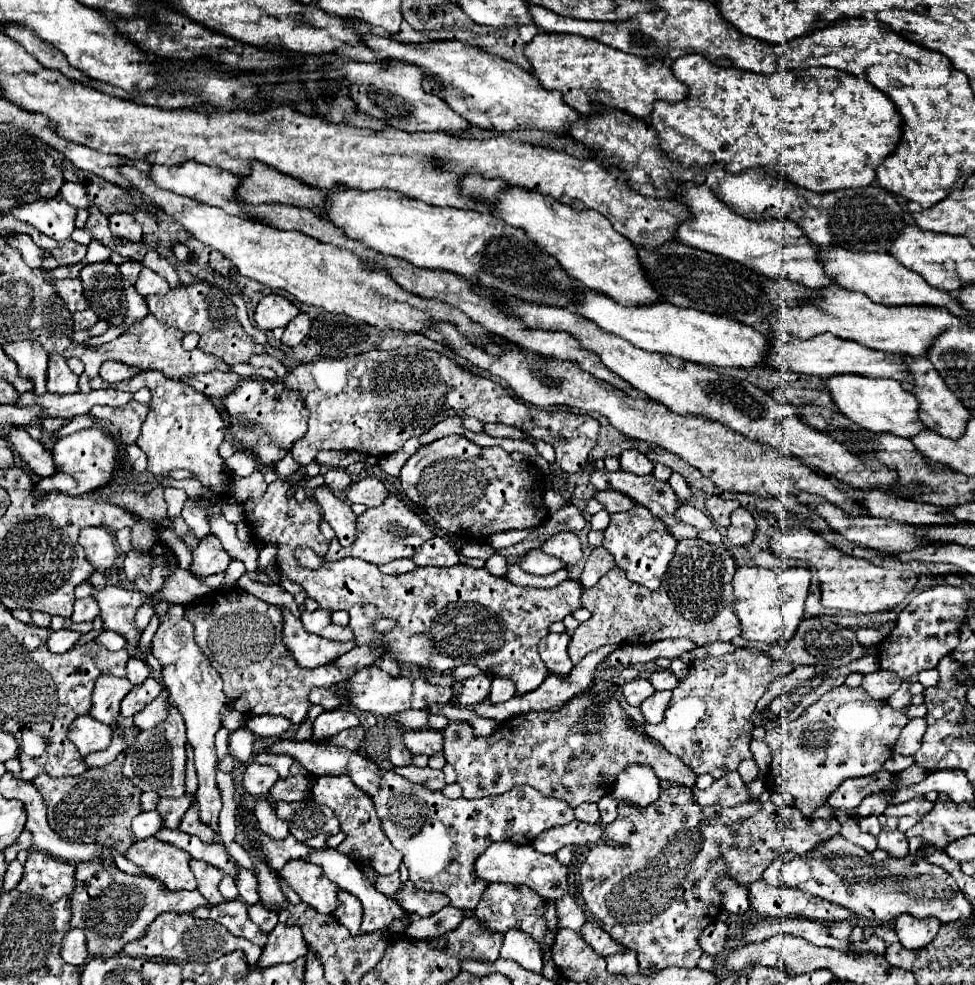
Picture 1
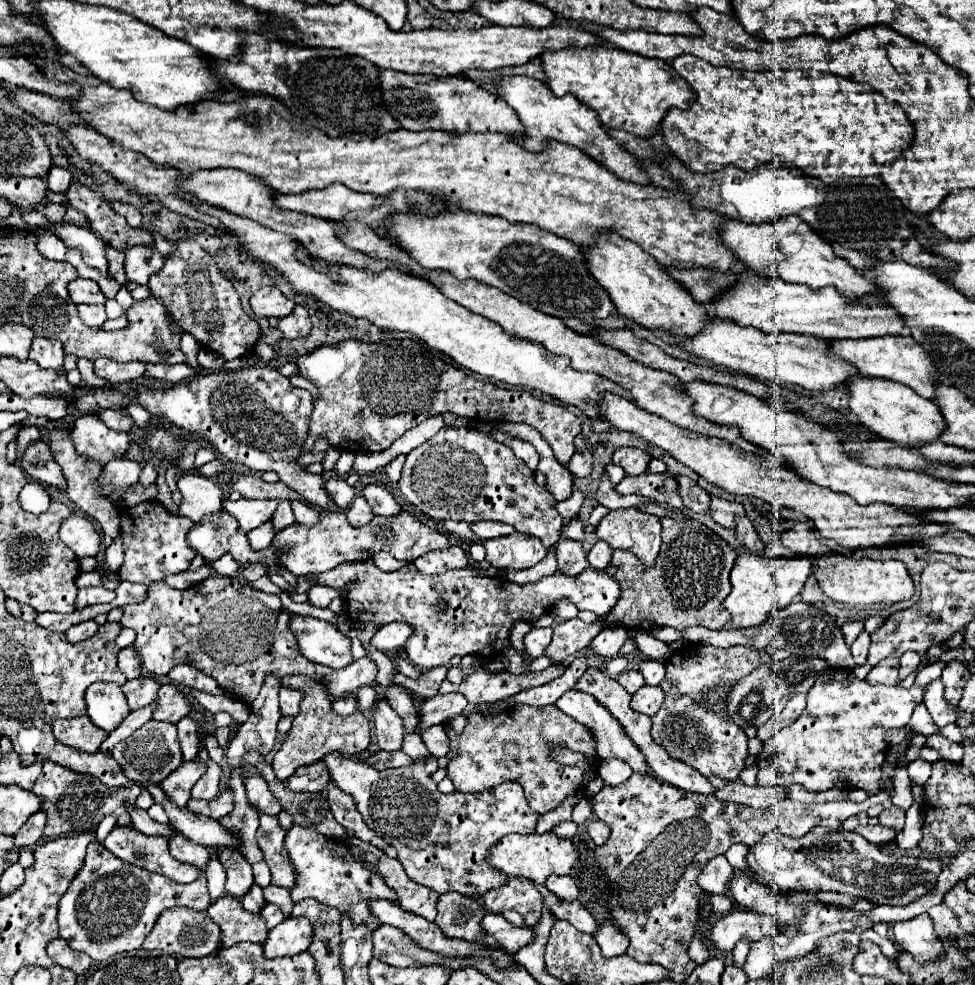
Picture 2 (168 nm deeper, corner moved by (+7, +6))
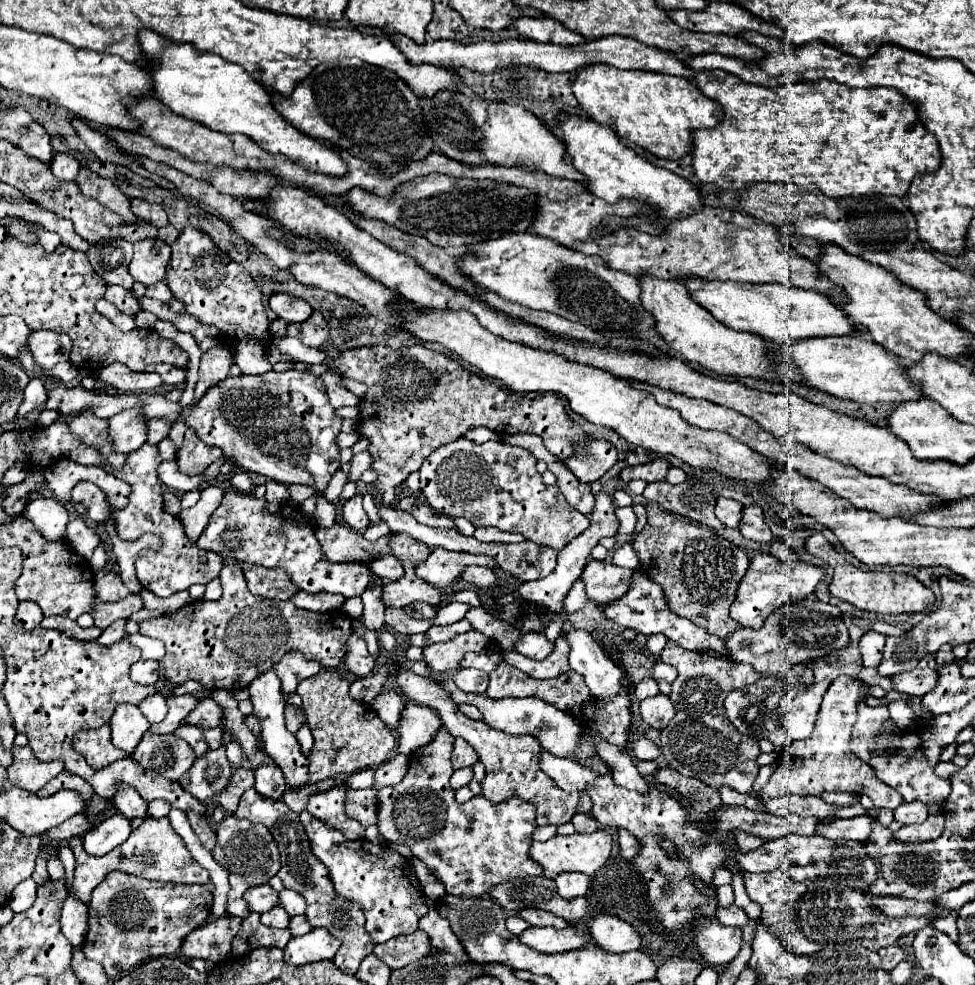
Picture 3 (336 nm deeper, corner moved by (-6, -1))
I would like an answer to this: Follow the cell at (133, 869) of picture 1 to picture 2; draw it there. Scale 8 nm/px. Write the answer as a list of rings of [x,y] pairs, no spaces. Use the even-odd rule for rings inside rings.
[[[109,815],[104,817],[102,822],[97,826],[95,832],[96,832],[96,839],[98,842],[102,842],[104,838],[112,831],[112,829],[117,824],[117,818],[114,815]]]

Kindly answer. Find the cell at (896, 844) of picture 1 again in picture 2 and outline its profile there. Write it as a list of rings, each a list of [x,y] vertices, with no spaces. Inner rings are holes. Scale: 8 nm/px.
[[[890,806],[880,812],[878,820],[884,826],[892,826],[894,830],[902,830],[904,828],[904,814],[906,814],[906,810],[902,810],[900,806]]]

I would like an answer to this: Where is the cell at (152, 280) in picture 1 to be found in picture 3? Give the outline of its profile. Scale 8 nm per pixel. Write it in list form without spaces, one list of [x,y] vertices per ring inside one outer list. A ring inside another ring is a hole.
[[[143,239],[133,243],[135,255],[129,263],[129,273],[135,281],[151,287],[165,279],[165,269],[171,259],[171,247],[161,239]]]

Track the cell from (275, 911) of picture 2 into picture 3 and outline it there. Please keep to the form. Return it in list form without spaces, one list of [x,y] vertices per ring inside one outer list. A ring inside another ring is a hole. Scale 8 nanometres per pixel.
[[[305,915],[291,917],[291,921],[289,921],[289,931],[291,931],[293,937],[297,937],[297,935],[305,935],[305,933],[311,931],[311,925],[309,925],[309,921],[307,921]]]

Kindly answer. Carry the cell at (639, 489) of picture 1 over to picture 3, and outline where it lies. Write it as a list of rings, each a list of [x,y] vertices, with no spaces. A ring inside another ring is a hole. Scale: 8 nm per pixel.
[[[591,439],[585,447],[577,447],[577,455],[567,459],[565,465],[581,483],[593,483],[605,475],[605,441]]]

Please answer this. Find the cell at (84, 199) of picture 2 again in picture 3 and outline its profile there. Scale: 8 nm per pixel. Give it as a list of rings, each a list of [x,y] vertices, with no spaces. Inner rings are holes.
[[[81,169],[77,175],[77,185],[83,197],[97,199],[107,209],[119,213],[127,225],[135,225],[137,217],[129,209],[129,199],[107,179],[101,179],[97,173],[91,173],[87,169]]]

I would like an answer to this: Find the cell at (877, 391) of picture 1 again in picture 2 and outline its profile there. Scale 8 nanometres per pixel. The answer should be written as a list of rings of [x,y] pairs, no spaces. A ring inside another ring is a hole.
[[[854,378],[846,386],[850,390],[850,410],[858,416],[858,422],[882,436],[904,446],[918,446],[934,442],[946,428],[946,420],[940,414],[940,408],[908,386],[898,382],[886,382],[882,378]]]

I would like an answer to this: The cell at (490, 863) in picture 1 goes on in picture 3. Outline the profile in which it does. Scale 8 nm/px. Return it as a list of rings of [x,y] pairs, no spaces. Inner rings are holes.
[[[599,829],[591,835],[581,835],[581,833],[573,833],[573,835],[555,835],[549,841],[535,841],[533,847],[529,849],[529,857],[541,865],[543,869],[543,877],[547,879],[555,879],[557,875],[565,873],[565,871],[579,871],[585,875],[593,875],[609,857],[611,853],[611,843],[613,837]]]

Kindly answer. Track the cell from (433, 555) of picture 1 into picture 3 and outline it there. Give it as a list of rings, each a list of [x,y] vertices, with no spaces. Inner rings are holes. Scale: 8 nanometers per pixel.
[[[469,565],[463,573],[461,573],[461,579],[465,579],[467,583],[475,585],[477,589],[485,589],[489,591],[491,587],[497,585],[497,577],[493,573],[493,569],[489,567],[479,567],[479,565]]]

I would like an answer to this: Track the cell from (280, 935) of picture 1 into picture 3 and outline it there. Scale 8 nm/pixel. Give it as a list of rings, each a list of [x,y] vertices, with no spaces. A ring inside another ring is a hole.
[[[313,927],[311,933],[291,937],[283,951],[283,959],[289,965],[305,965],[321,959],[333,959],[333,953],[337,953],[339,945],[341,941],[337,941],[325,927]]]

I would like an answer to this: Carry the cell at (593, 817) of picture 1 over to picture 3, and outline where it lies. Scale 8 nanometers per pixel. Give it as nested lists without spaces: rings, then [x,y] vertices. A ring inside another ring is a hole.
[[[575,813],[573,819],[571,819],[571,823],[575,825],[575,831],[577,833],[593,833],[593,831],[599,829],[597,821],[589,813]]]

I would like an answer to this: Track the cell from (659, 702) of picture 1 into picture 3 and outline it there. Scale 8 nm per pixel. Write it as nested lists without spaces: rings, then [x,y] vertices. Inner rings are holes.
[[[663,693],[643,699],[641,705],[639,705],[639,711],[641,711],[643,721],[645,721],[647,725],[659,729],[659,731],[665,729],[667,723],[675,717],[675,707],[673,707],[673,703],[669,701],[669,697],[663,695]]]

